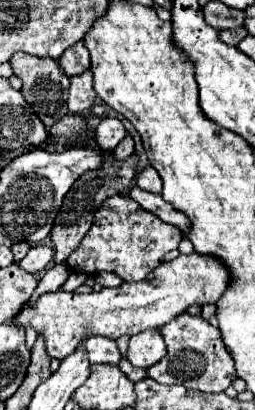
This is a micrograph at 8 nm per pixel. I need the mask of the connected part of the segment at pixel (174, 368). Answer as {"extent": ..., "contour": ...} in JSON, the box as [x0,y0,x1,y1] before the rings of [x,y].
{"extent":[147,312,235,392],"contour":[[[185,312],[171,324],[165,324],[165,344],[167,356],[147,368],[147,374],[159,384],[183,384],[201,392],[223,392],[231,386],[231,380],[235,378],[233,358],[227,348],[223,348],[221,332],[203,318],[195,318]]]}

